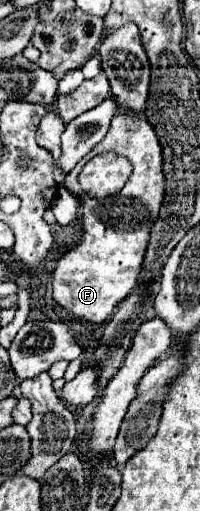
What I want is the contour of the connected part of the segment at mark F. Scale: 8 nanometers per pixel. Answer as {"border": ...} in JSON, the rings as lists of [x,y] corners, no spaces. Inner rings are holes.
{"border":[[[118,111],[110,123],[108,135],[90,151],[68,175],[64,187],[80,197],[84,211],[84,237],[82,241],[64,253],[54,269],[54,301],[62,305],[68,313],[90,323],[102,323],[110,319],[116,305],[126,299],[136,287],[140,275],[140,263],[144,263],[144,251],[148,245],[148,235],[152,223],[160,215],[164,201],[164,159],[162,147],[156,139],[154,127],[144,119],[144,113],[136,115],[130,111]],[[113,151],[128,157],[132,173],[128,183],[118,195],[104,201],[90,199],[78,185],[78,175],[82,167],[98,153]]]}

